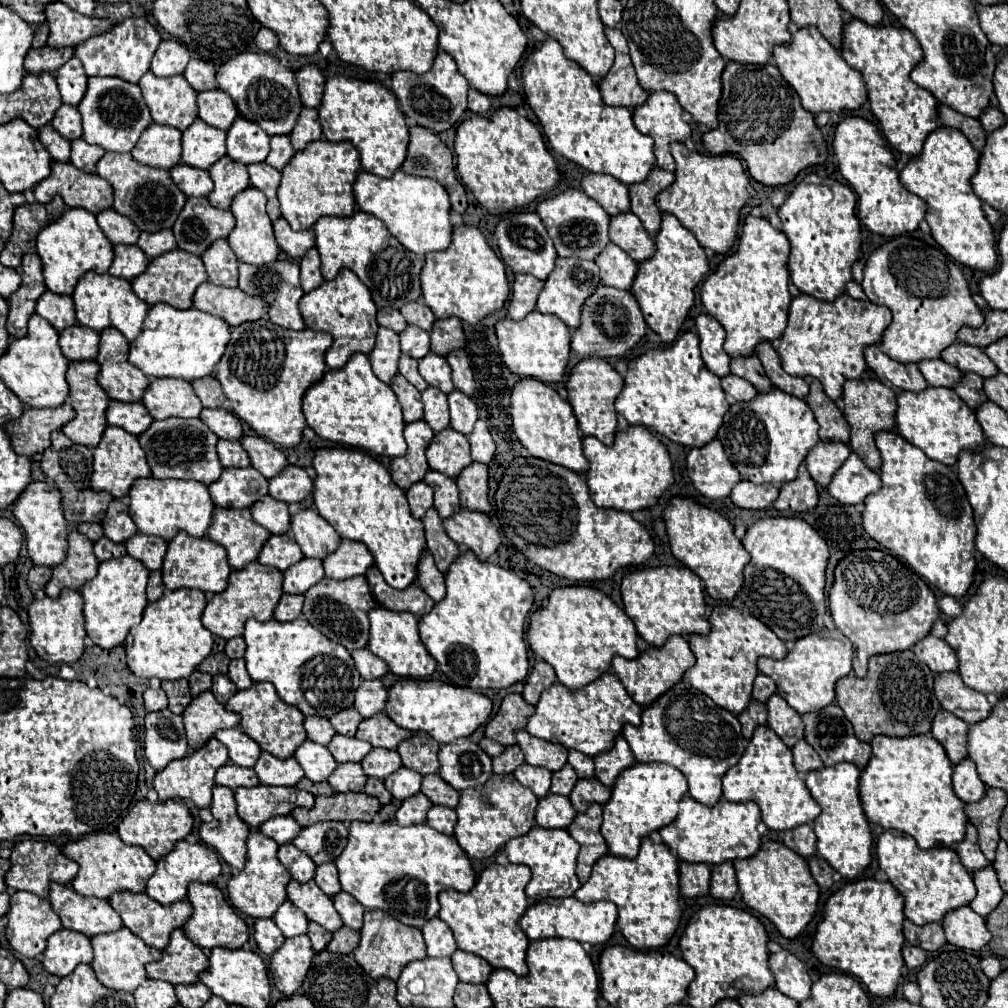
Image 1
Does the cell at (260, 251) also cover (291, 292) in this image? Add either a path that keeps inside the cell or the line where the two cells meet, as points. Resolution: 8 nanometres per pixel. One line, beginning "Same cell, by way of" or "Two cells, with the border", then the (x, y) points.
Two cells, with the border (241, 263), (251, 264), (255, 267), (265, 267), (265, 265), (274, 263), (276, 260), (279, 260), (282, 257)

